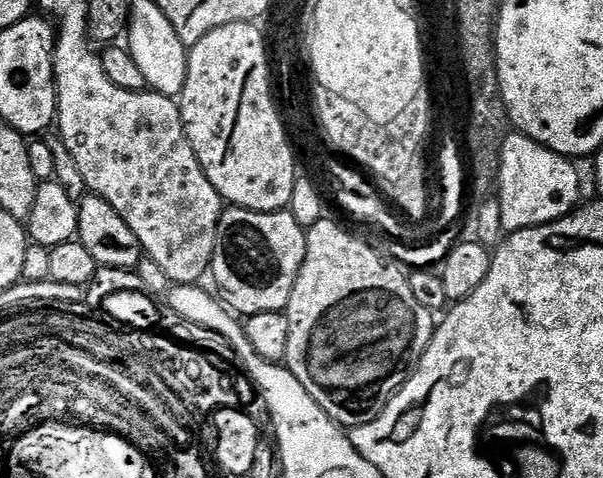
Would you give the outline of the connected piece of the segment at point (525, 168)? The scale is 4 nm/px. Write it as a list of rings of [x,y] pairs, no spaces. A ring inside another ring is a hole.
[[[508,132],[500,155],[497,186],[503,233],[516,233],[538,225],[548,225],[572,212],[580,204],[579,173],[575,170],[575,165],[574,160],[537,144],[525,133]]]

